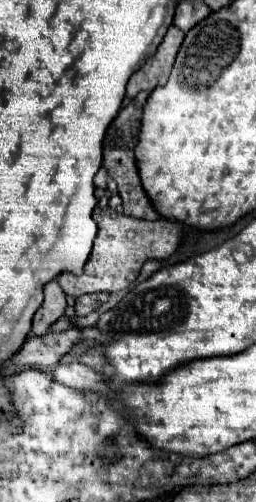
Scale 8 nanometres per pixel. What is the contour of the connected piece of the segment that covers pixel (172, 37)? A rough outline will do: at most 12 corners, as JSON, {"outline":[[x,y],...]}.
{"outline":[[169,27],[157,53],[131,75],[127,95],[165,85],[185,33]]}

